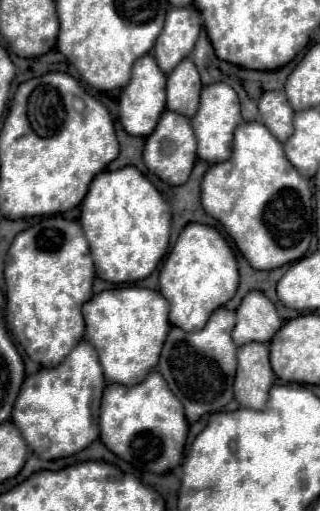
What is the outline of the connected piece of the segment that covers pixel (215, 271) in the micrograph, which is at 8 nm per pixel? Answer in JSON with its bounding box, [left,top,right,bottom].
[159,223,239,331]

